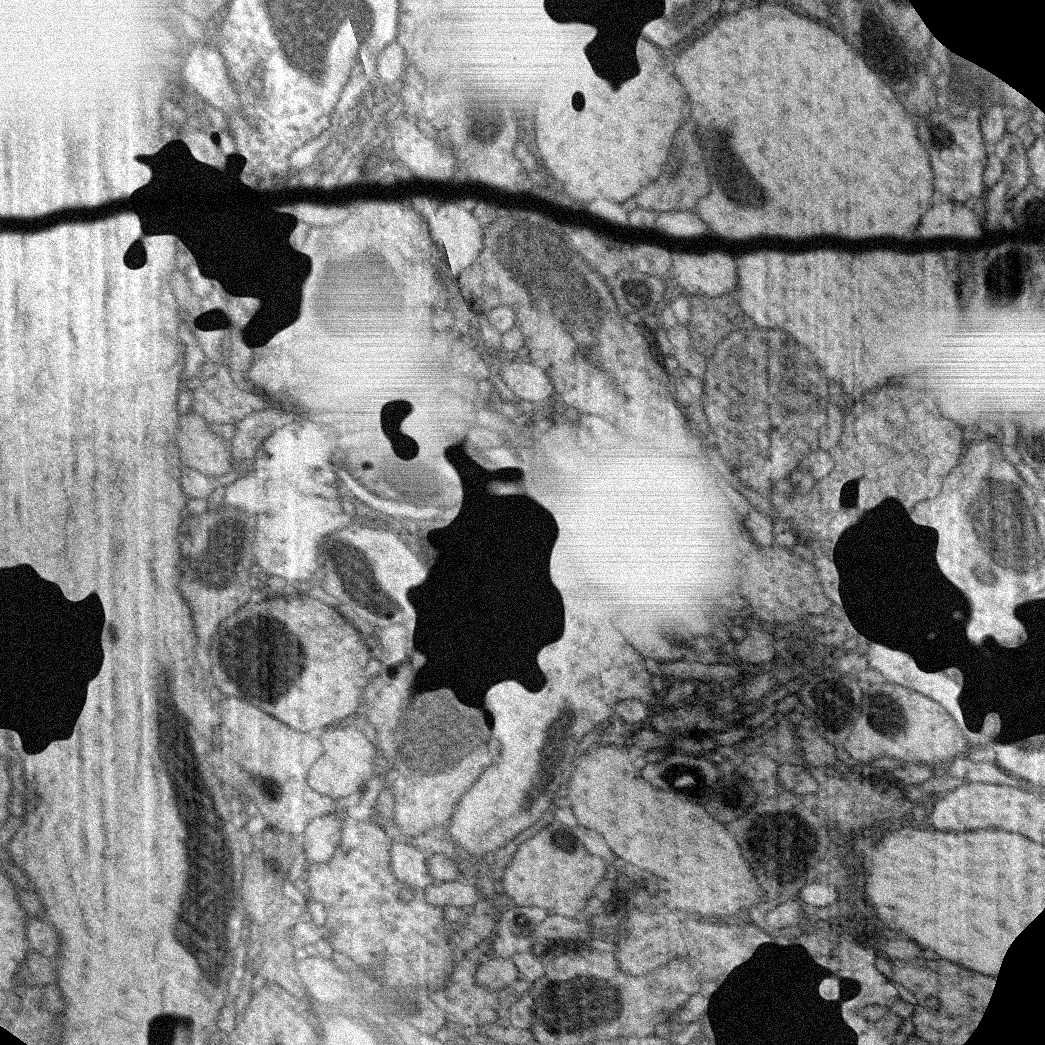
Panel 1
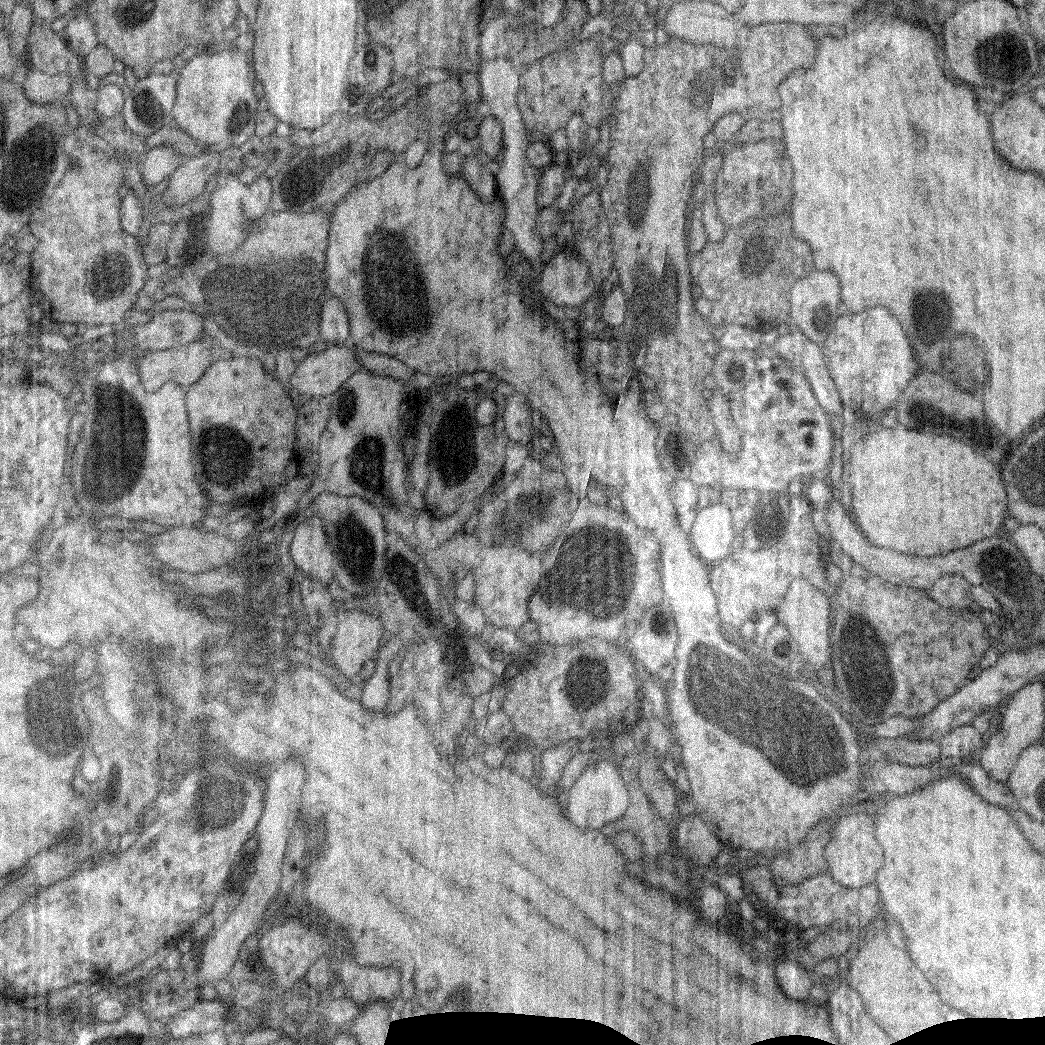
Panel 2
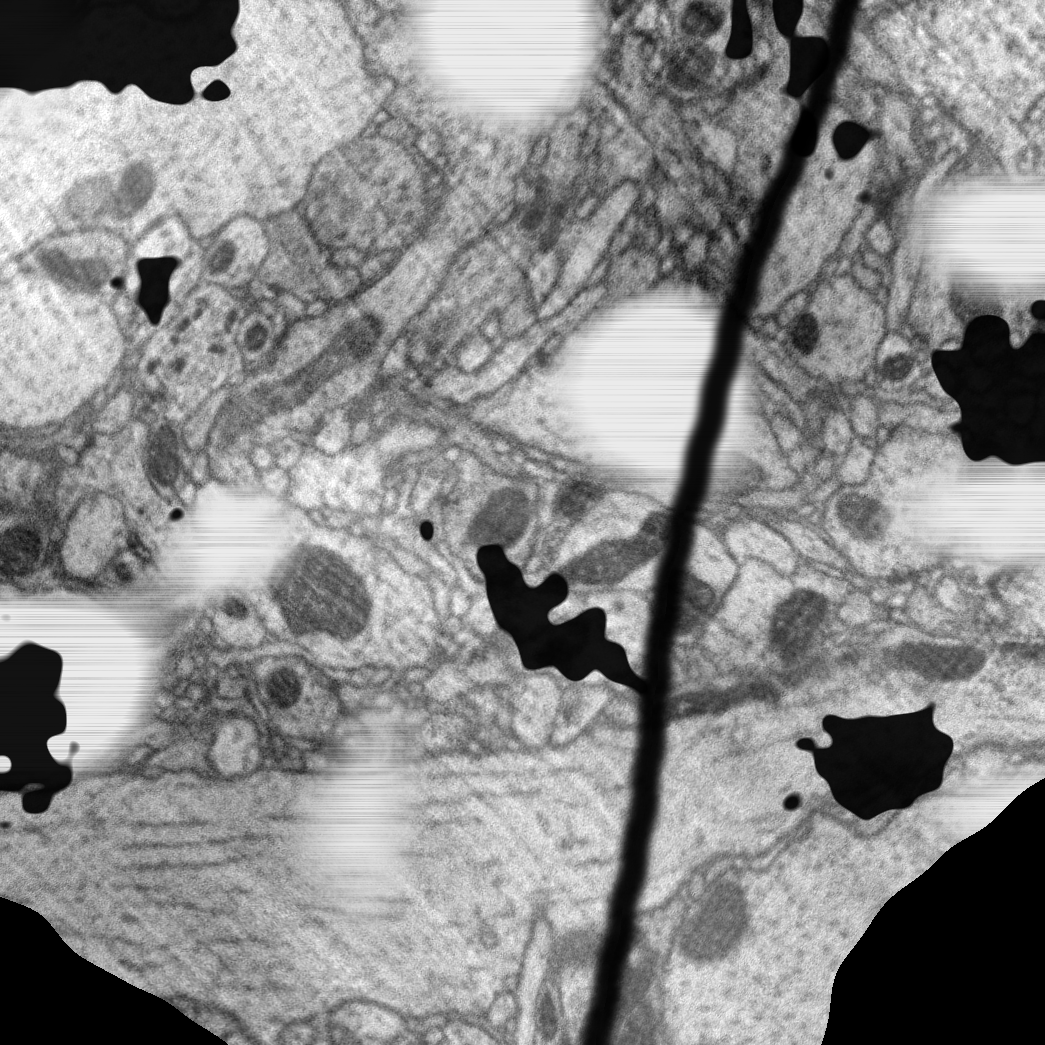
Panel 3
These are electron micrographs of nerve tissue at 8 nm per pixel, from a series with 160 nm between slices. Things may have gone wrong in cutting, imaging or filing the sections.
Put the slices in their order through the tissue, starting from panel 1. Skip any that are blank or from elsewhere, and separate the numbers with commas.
1, 3, 2

